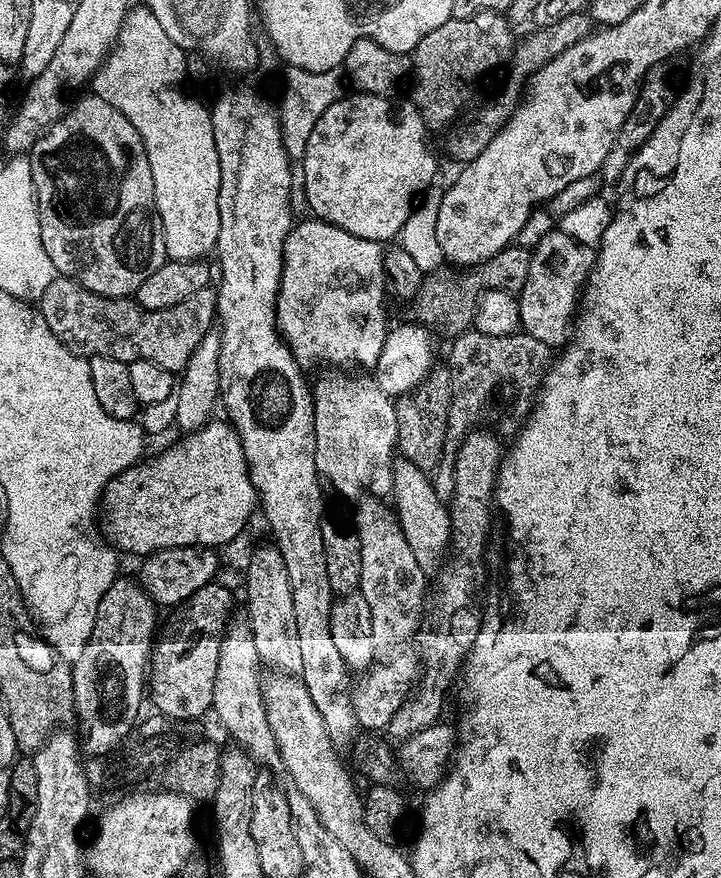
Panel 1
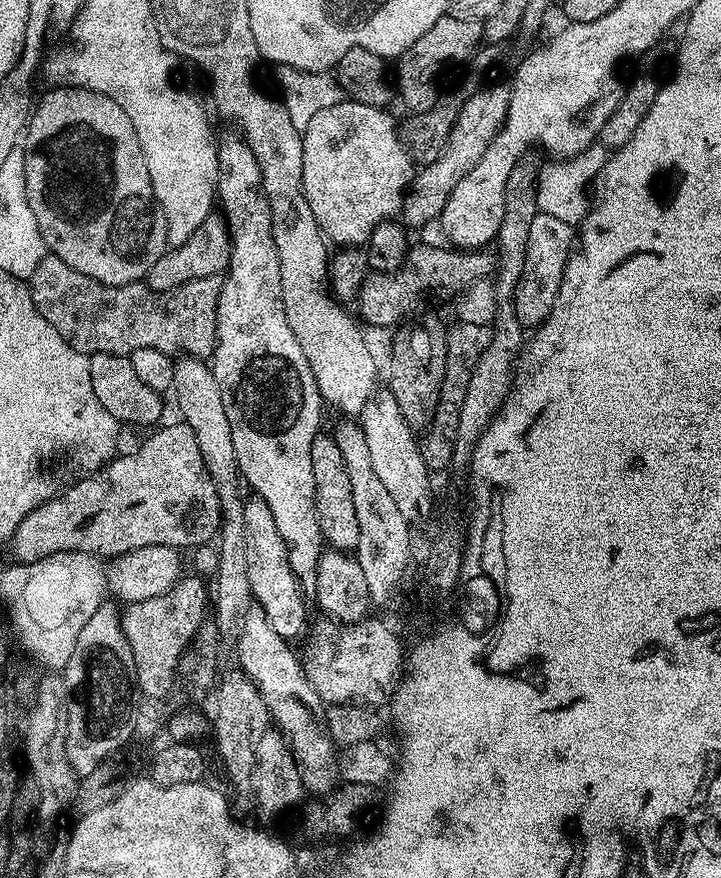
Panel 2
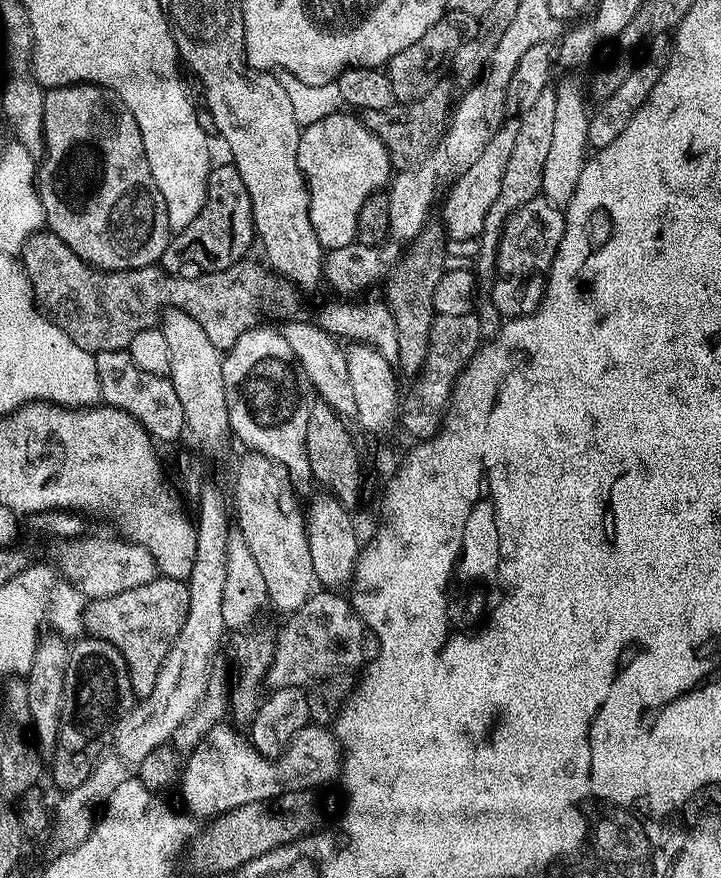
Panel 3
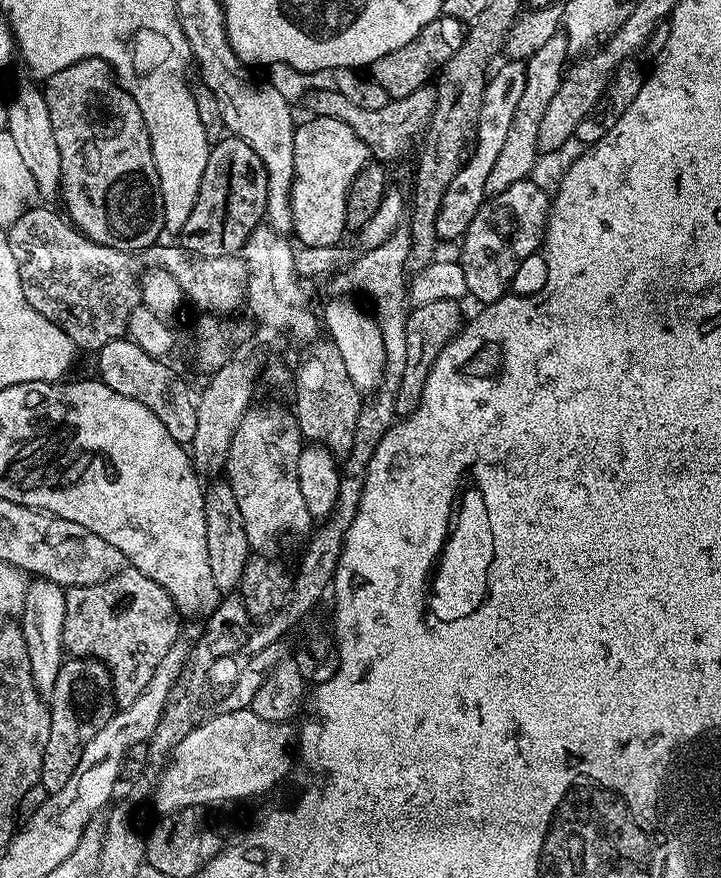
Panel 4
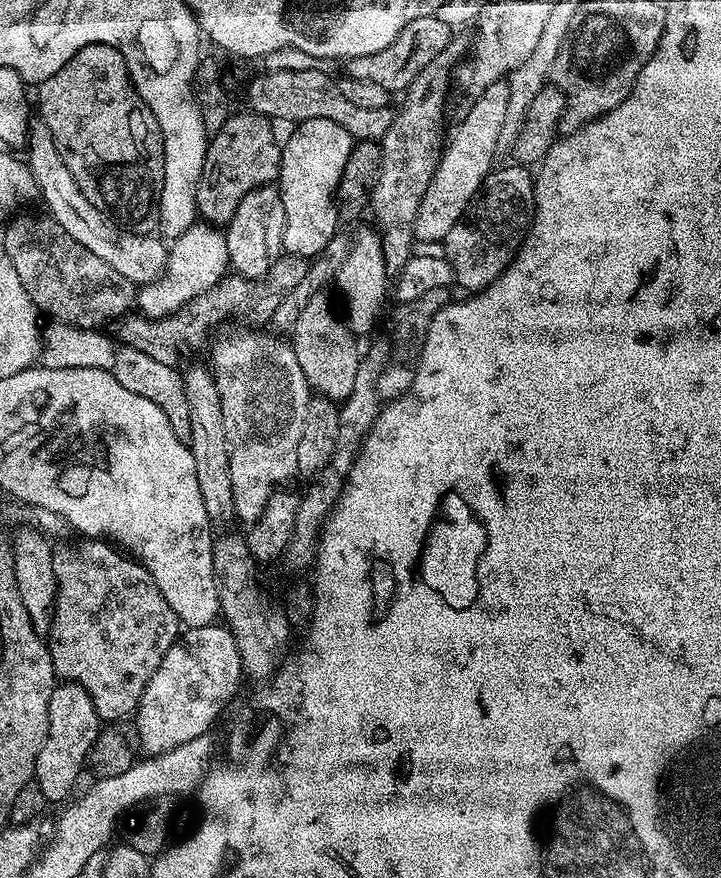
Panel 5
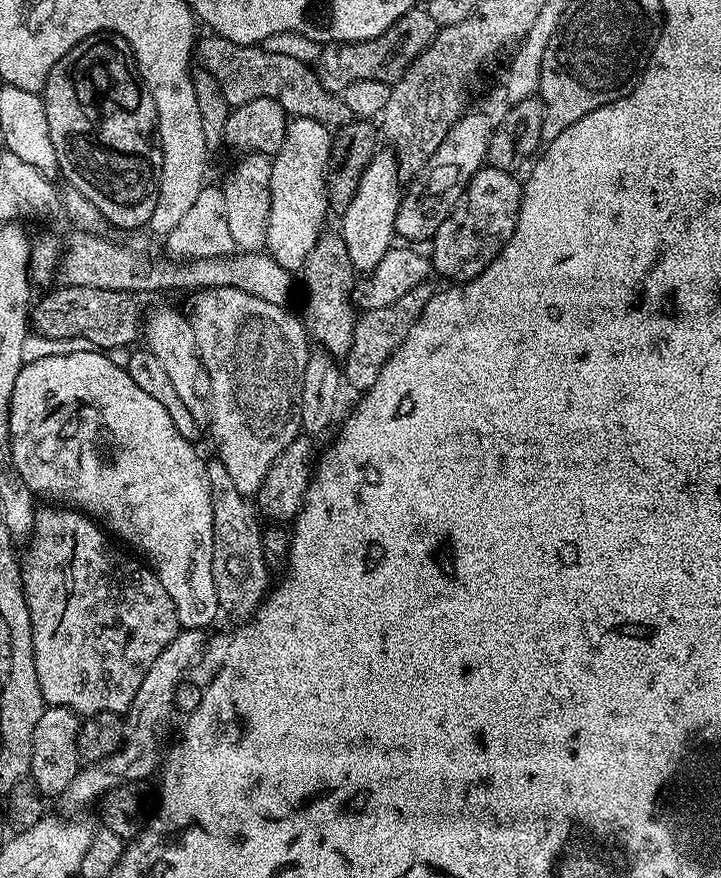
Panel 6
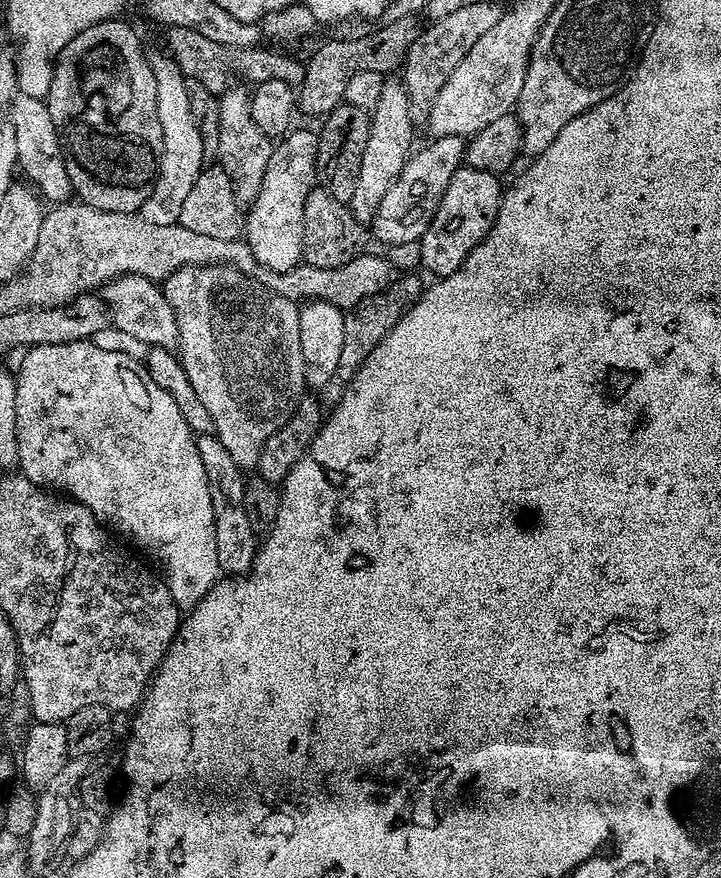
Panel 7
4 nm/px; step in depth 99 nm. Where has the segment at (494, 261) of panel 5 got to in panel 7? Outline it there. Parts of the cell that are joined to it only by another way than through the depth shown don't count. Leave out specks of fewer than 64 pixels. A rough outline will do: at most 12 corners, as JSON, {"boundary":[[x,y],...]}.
{"boundary":[[462,166],[420,235],[420,264],[454,274],[488,237],[501,177]]}

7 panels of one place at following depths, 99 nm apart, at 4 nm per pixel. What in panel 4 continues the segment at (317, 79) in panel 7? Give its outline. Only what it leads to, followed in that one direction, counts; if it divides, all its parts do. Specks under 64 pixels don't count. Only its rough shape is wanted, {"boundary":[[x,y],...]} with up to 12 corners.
{"boundary":[[441,14],[370,75],[393,100],[425,87],[464,41]]}

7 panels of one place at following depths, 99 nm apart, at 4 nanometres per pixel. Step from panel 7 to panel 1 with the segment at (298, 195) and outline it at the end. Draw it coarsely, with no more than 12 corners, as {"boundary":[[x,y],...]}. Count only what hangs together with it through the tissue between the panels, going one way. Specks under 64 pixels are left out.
{"boundary":[[341,95],[306,141],[317,220],[395,241],[435,181],[411,99]]}

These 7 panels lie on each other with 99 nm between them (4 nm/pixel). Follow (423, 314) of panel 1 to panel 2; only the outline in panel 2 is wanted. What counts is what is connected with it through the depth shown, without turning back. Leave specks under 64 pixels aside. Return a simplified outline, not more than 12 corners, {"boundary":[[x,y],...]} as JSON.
{"boundary":[[413,243],[397,272],[365,275],[359,319],[395,329],[428,291],[497,271],[488,250]]}

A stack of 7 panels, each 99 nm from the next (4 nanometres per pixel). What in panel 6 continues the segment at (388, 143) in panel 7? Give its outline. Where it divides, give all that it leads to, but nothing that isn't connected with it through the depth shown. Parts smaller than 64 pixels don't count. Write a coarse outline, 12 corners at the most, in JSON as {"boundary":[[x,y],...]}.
{"boundary":[[376,151],[338,225],[357,273],[393,247],[402,177]]}

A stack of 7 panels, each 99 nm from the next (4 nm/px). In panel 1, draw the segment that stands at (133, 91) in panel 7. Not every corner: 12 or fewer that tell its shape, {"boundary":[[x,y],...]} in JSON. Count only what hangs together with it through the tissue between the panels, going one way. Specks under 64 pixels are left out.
{"boundary":[[82,97],[30,153],[57,273],[135,297],[166,263],[138,130]]}

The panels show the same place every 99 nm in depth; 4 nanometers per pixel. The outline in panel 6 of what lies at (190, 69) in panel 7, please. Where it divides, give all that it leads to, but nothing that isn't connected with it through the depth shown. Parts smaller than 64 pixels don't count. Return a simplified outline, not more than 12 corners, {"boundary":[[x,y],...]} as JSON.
{"boundary":[[215,34],[194,49],[230,106],[274,98],[289,117],[353,119],[313,65]]}

